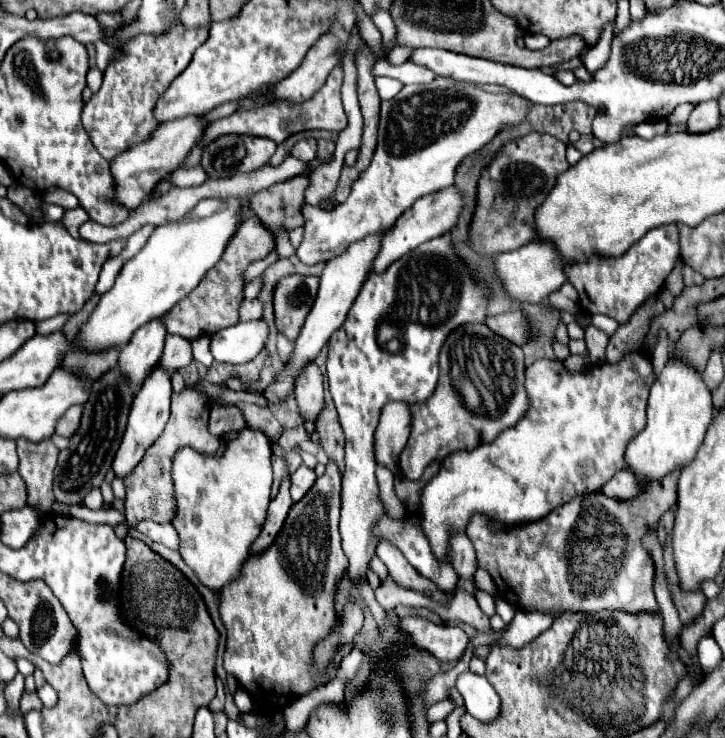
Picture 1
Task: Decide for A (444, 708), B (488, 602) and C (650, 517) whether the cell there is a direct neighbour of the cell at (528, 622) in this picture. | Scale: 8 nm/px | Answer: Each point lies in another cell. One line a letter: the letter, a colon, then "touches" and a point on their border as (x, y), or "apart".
A: apart
B: apart
C: touches (538, 611)

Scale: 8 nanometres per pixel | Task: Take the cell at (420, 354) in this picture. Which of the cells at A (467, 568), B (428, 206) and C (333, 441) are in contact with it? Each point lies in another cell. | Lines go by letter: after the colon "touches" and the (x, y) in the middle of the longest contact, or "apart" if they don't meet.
A: touches (453, 569)
B: touches (411, 251)
C: touches (337, 415)

